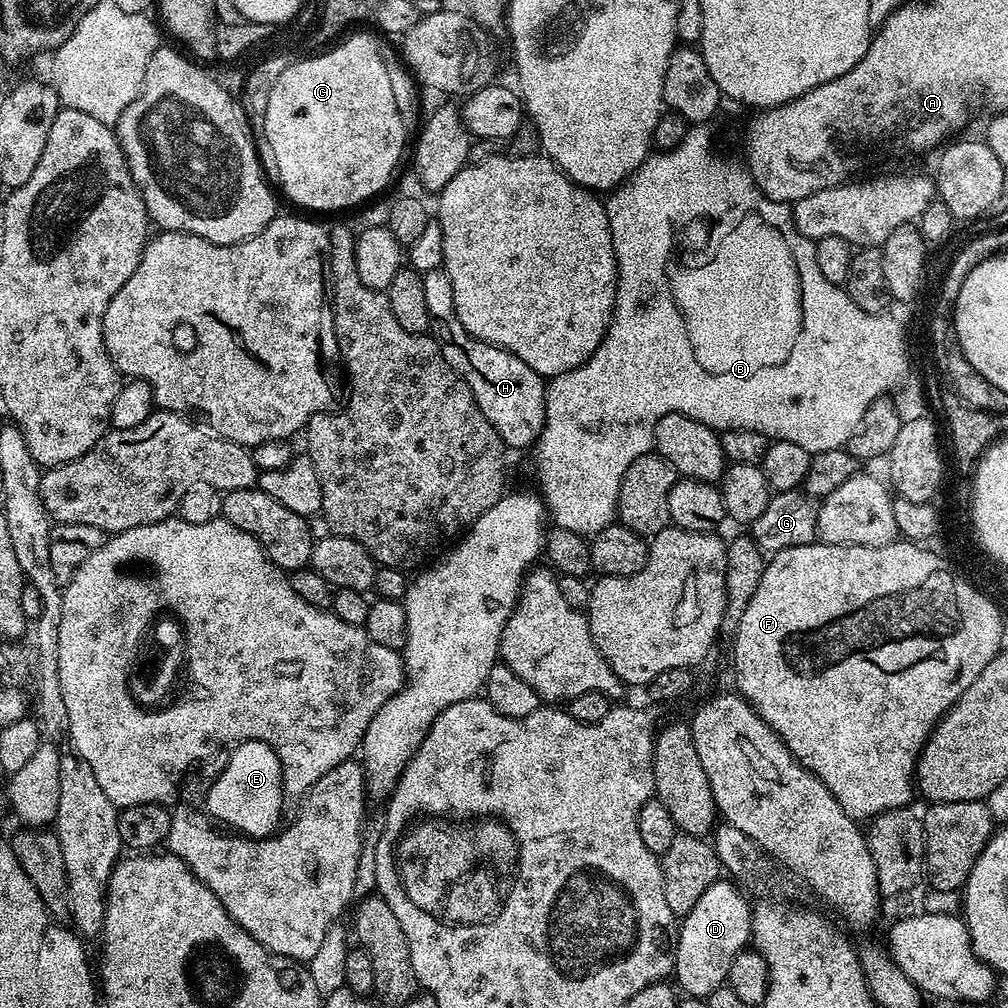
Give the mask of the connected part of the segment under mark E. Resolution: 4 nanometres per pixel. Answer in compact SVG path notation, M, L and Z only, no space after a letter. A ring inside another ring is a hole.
M257 740L240 741L229 754L226 766L206 794L205 811L211 819L249 839L267 838L279 829L278 822L286 803L281 760L268 743Z

